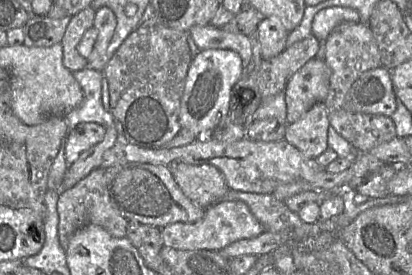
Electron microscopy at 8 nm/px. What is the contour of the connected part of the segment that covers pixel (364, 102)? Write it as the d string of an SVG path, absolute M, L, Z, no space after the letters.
M381 65L362 73L345 97L345 109L351 112L391 117L396 108L391 70Z

